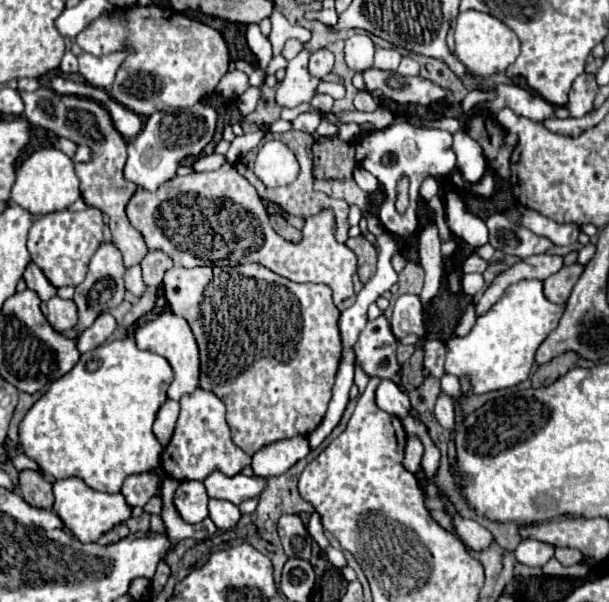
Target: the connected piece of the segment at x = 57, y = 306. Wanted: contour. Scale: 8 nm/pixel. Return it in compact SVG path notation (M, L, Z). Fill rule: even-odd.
M53 297L41 305L41 311L45 313L51 327L59 333L69 331L77 325L77 305L73 299Z

